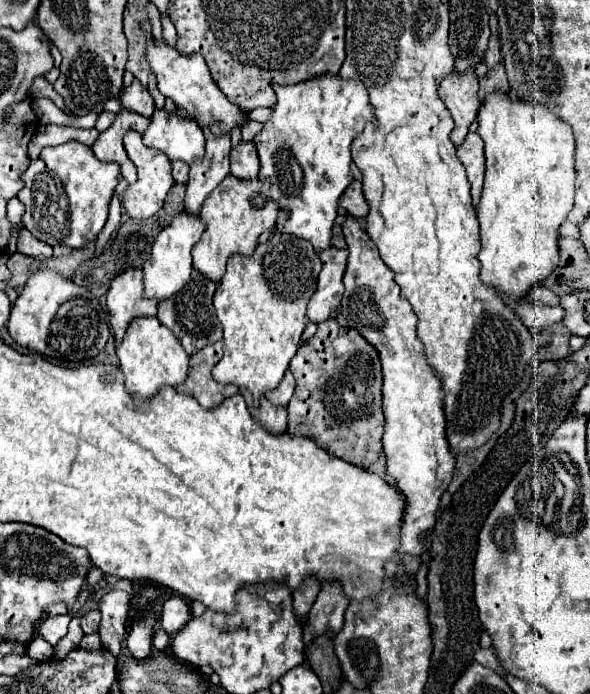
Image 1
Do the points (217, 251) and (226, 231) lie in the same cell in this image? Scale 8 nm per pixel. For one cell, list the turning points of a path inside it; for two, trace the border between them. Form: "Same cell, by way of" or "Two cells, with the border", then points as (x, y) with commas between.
Same cell, by way of (214, 246)

